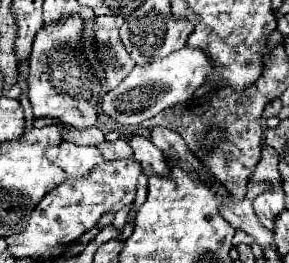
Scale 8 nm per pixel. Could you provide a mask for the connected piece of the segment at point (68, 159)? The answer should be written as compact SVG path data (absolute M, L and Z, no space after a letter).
M61 142L59 146L51 146L45 154L71 178L91 174L91 170L105 160L97 148L83 148L73 142Z

